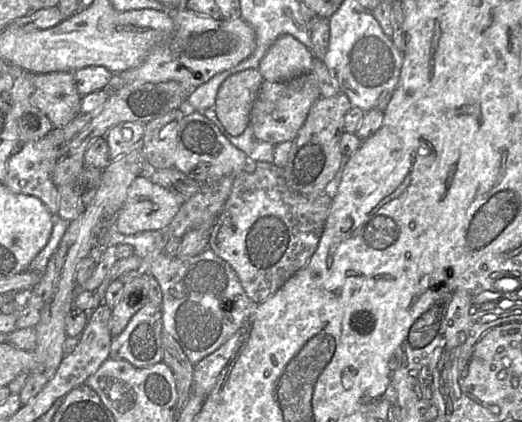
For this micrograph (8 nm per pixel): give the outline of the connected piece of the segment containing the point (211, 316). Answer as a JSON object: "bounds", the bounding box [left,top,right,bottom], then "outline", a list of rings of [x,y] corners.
{"bounds":[102,227,257,366],"outline":[[[111,227],[105,232],[102,242],[114,246],[128,244],[134,248],[134,254],[142,259],[142,269],[155,278],[161,287],[163,294],[161,304],[162,329],[177,341],[193,366],[216,351],[233,336],[257,306],[245,293],[238,276],[231,266],[208,247],[202,253],[189,259],[169,258],[164,253],[164,247],[168,242],[166,230],[144,231],[135,235],[124,235],[119,233],[115,227]]]}

